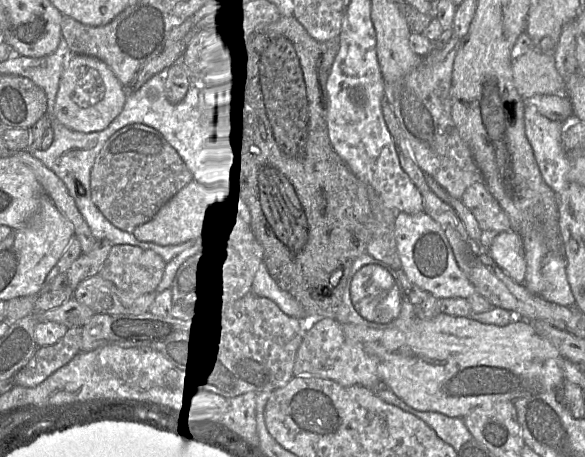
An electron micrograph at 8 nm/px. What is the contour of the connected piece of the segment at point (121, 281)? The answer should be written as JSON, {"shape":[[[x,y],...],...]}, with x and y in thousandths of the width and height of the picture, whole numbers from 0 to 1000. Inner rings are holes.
{"shape":[[[195,536],[168,600],[203,632],[227,643],[267,637],[282,571],[260,547],[226,536]]]}

